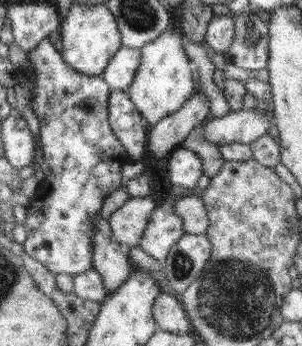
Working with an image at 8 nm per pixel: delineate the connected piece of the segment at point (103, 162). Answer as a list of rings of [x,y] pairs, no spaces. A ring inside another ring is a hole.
[[[48,38],[43,39],[34,49],[27,52],[27,59],[31,61],[31,66],[35,71],[35,88],[33,89],[31,107],[40,124],[40,143],[42,143],[44,162],[50,168],[50,175],[43,179],[35,194],[31,197],[29,203],[32,203],[32,205],[28,206],[28,203],[25,205],[27,216],[23,226],[25,227],[27,237],[23,243],[23,248],[30,257],[43,263],[53,274],[66,273],[66,275],[75,276],[93,267],[92,240],[93,233],[95,232],[95,217],[102,209],[103,198],[122,186],[122,182],[120,182],[122,181],[122,167],[124,164],[130,162],[130,157],[110,127],[108,113],[110,87],[101,76],[82,75],[69,65],[66,65],[62,54],[56,50],[56,47],[54,47],[54,44]]]

